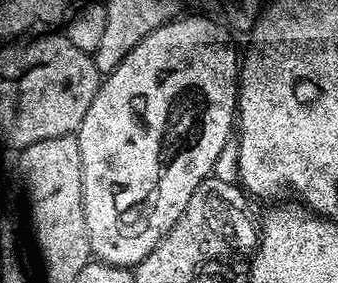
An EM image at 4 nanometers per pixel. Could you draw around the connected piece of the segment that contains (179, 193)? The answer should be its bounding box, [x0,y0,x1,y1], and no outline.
[76,16,239,267]

